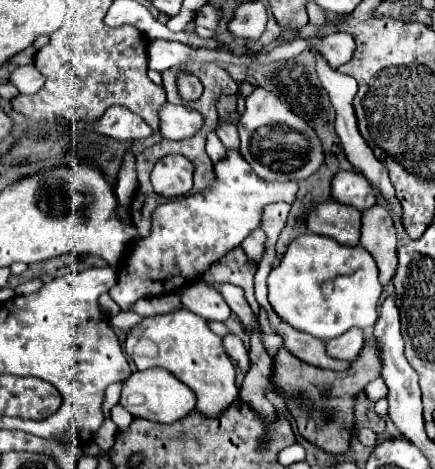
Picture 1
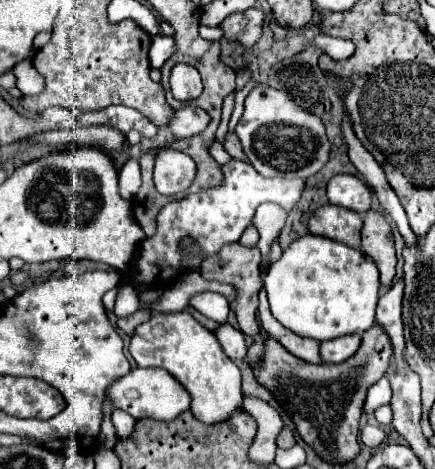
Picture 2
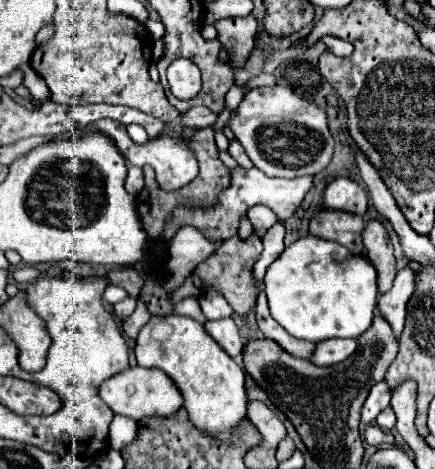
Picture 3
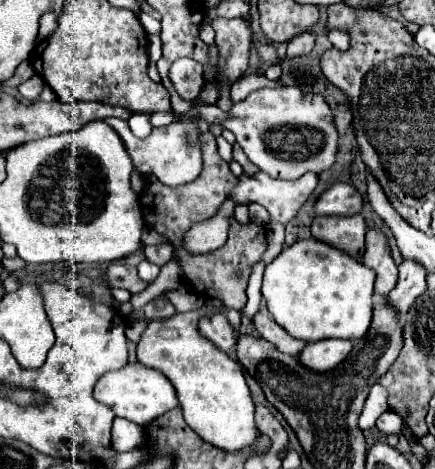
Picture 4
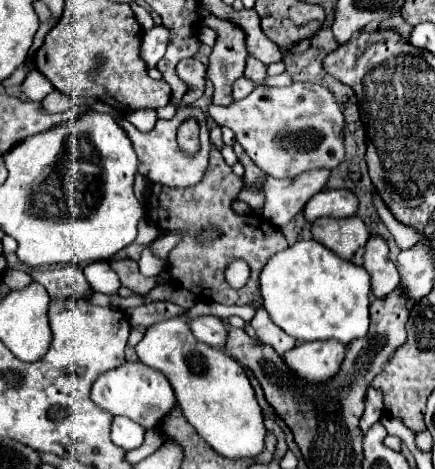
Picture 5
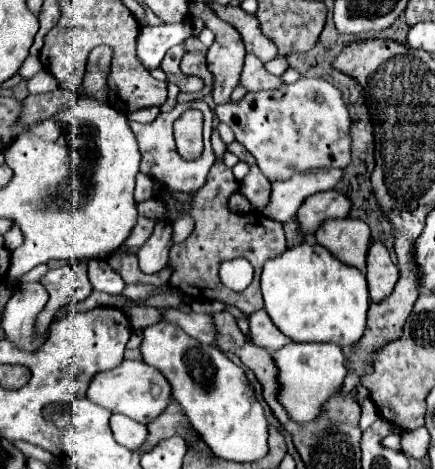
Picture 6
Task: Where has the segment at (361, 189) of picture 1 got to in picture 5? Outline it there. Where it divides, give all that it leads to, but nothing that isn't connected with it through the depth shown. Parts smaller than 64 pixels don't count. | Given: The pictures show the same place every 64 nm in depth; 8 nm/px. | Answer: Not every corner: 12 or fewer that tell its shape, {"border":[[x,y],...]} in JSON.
{"border":[[324,190],[304,206],[304,218],[354,216],[358,200],[348,190]]}

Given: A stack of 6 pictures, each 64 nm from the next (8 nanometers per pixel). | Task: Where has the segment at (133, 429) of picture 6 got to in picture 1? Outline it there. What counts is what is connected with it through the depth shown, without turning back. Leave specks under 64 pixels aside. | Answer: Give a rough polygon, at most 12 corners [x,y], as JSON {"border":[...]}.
{"border":[[120,404],[112,408],[112,420],[118,430],[126,430],[132,424],[130,412]]}

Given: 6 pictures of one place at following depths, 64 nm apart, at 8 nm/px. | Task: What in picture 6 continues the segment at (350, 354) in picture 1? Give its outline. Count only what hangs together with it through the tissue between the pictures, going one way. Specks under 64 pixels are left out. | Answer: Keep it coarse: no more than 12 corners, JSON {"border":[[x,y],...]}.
{"border":[[336,344],[274,352],[278,402],[294,422],[318,418],[346,376]]}

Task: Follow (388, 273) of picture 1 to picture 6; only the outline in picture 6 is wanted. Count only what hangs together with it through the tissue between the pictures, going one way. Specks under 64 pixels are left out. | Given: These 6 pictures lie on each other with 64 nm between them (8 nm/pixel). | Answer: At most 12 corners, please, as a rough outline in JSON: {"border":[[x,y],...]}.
{"border":[[372,242],[366,262],[372,302],[394,290],[398,266],[382,242]]}

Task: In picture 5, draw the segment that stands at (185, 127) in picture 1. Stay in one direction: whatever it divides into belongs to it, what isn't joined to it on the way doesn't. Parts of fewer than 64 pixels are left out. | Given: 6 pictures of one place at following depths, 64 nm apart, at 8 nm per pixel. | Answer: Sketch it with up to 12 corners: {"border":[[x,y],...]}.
{"border":[[314,82],[210,106],[272,178],[344,162],[344,114]]}

